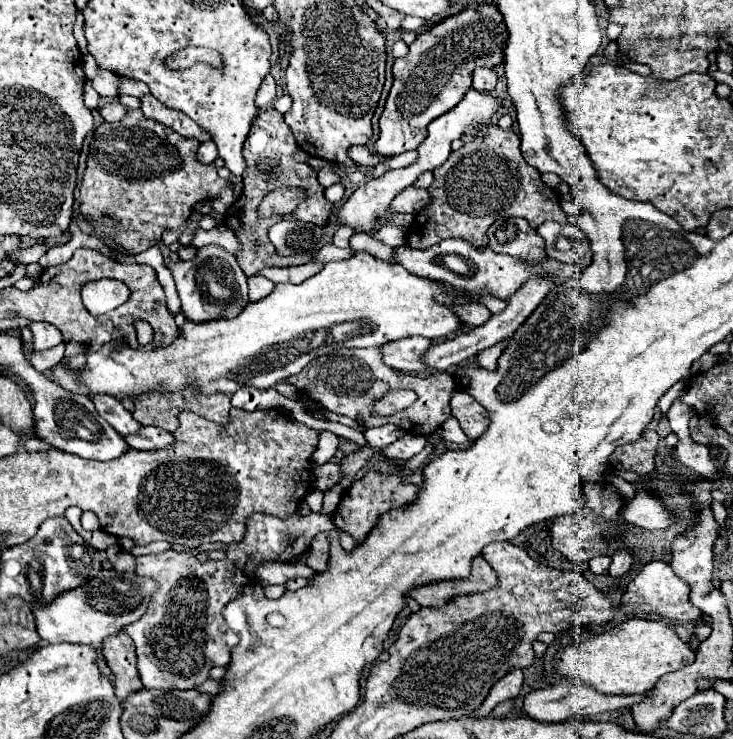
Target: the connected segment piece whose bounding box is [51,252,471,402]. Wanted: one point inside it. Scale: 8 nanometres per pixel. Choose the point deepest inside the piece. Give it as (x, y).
(276, 337)

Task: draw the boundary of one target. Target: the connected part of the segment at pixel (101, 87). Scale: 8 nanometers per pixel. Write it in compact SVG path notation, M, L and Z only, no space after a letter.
M99 68L97 76L91 82L93 82L93 88L99 92L99 96L117 96L119 78L113 72Z

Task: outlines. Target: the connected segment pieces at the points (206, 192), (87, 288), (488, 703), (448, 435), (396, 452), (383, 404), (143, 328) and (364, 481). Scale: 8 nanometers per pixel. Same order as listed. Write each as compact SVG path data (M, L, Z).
M127 108L125 118L119 122L101 122L89 144L87 168L81 182L79 212L85 220L99 232L101 238L111 238L129 256L137 256L151 246L153 240L161 238L165 230L175 230L187 220L187 212L199 200L215 200L219 192L227 186L227 180L217 176L213 164L201 164L195 158L199 142L193 138L183 138L171 128L145 120L141 108Z
M103 278L95 282L85 282L81 286L81 298L91 316L101 316L127 302L129 288L119 280Z
M519 668L511 670L509 674L505 674L493 688L491 692L487 694L485 702L481 704L481 708L473 714L473 716L487 716L491 714L491 710L503 702L503 700L509 700L509 698L517 698L519 694L519 688L521 688L521 682L523 682L523 672Z
M451 416L447 422L443 422L443 426L437 430L437 434L441 434L441 438L445 438L447 442L453 442L453 444L467 444L467 436L465 432L459 428L459 422Z
M405 434L403 438L395 440L393 444L377 450L387 460L409 460L425 448L425 438L421 434Z
M391 390L391 392L385 394L385 398L381 398L377 402L375 412L379 416L389 416L389 414L393 414L397 410L403 410L403 408L411 406L415 398L417 398L417 394L411 392L411 390Z
M137 322L135 328L137 328L137 340L139 340L141 346L147 346L147 344L153 342L153 330L149 328L149 324L145 324L145 322Z
M369 472L359 482L353 482L353 486L343 494L343 498L333 514L333 522L341 532L347 532L349 536L355 538L355 542L361 542L361 540L365 540L367 532L373 530L373 526L381 514L389 512L391 508L399 508L399 506L409 504L411 500L415 500L417 492L419 492L419 488L415 484L405 484L401 474L385 476L385 474Z

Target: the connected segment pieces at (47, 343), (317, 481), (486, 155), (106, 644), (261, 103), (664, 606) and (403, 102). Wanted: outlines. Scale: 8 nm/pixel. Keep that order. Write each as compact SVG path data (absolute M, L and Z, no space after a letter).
M33 322L31 332L33 332L33 350L47 350L63 342L61 332L45 322Z
M335 460L313 470L313 484L315 484L315 488L319 488L323 492L327 492L331 486L335 486L339 482L339 478L341 478L341 466Z
M479 126L477 134L485 134L485 136L475 136L471 142L451 152L451 156L447 158L443 166L433 170L435 180L429 188L431 202L419 214L415 214L415 220L409 226L409 232L407 232L409 248L427 250L445 238L461 238L476 247L485 247L485 232L497 218L521 216L529 222L531 228L537 228L547 220L567 222L567 214L559 206L559 194L553 188L545 186L541 182L541 174L537 172L537 168L529 166L523 160L521 150L519 150L519 136L515 130L511 128L503 130L499 126Z
M117 632L115 636L109 636L103 640L103 654L115 676L113 680L115 694L121 700L125 700L131 692L137 692L139 688L143 688L137 672L135 644L125 632Z
M267 74L261 88L259 88L259 92L257 92L257 106L265 108L273 100L275 100L275 80L273 80L271 74Z
M667 562L645 564L643 570L629 582L627 592L623 594L623 598L619 602L619 610L633 618L643 618L643 614L653 614L653 616L667 618L671 622L677 620L679 624L701 622L705 616L699 608L695 608L689 602L689 584L685 580L681 580Z
M485 2L477 8L469 6L455 16L443 18L421 32L415 42L409 44L409 54L405 58L395 58L393 62L393 86L379 118L381 134L375 152L395 156L415 150L427 136L427 124L455 108L471 88L475 68L495 68L505 62L503 50L507 46L507 36L509 32L497 4Z

